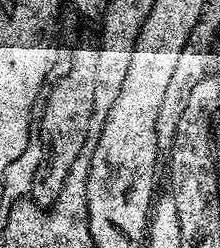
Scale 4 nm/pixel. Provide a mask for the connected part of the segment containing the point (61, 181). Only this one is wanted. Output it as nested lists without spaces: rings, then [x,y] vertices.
[[[98,46],[77,48],[71,55],[71,64],[63,79],[55,84],[52,82],[42,100],[37,115],[41,165],[37,165],[29,177],[29,195],[38,207],[46,209],[54,205],[65,185],[65,177],[69,177],[69,169],[73,169],[73,161],[77,161],[77,157],[81,157],[81,149],[85,149],[85,137],[89,137],[89,116],[93,113],[98,56]]]

